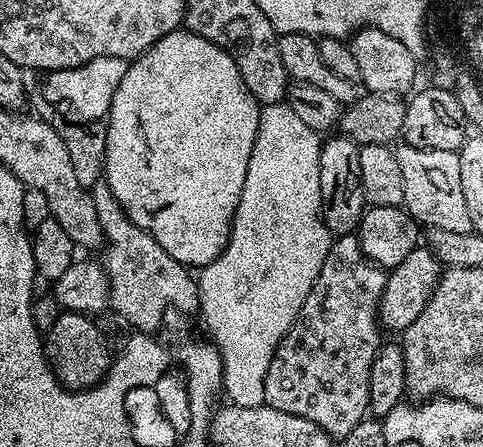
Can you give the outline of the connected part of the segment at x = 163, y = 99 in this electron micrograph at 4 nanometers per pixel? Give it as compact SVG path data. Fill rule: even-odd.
M178 28L172 30L163 40L159 40L150 48L152 54L165 54L165 78L173 78L173 94L141 94L141 86L133 86L133 78L127 75L123 77L123 82L119 84L118 91L115 92L114 99L111 100L110 110L107 115L107 125L105 135L107 136L107 148L105 149L105 173L103 180L115 192L115 200L123 204L127 216L139 228L143 228L175 260L179 260L186 268L204 268L211 264L217 257L225 251L225 245L229 239L229 229L233 227L233 217L235 208L241 199L243 192L243 180L247 180L247 160L251 160L251 148L257 139L257 129L259 128L259 116L261 106L255 96L243 84L243 76L239 76L239 68L235 68L235 60L223 48L211 44L211 40L203 40L203 36L193 34L191 31ZM197 94L205 94L205 102L197 102ZM197 118L205 118L205 134L213 134L213 142L205 142L205 166L197 166L197 174L189 174L189 126L197 126Z

